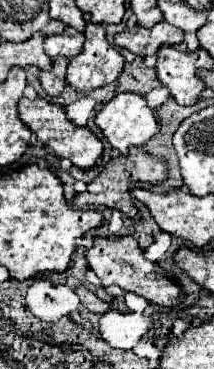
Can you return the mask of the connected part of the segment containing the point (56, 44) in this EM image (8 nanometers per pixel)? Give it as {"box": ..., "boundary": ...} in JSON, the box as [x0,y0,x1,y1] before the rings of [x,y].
{"box":[44,26,84,58],"boundary":[[[66,26],[62,34],[50,34],[44,40],[44,50],[50,58],[58,58],[58,56],[66,56],[72,58],[82,50],[82,42],[84,42],[84,34]]]}

